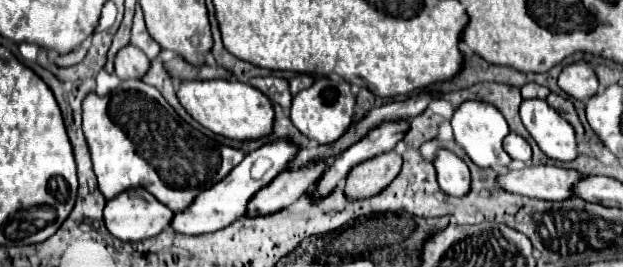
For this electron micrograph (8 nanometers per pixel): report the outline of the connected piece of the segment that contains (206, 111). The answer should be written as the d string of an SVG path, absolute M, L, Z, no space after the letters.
M182 81L176 89L178 101L202 127L228 139L252 141L268 137L274 129L274 105L266 95L248 83L240 81Z

